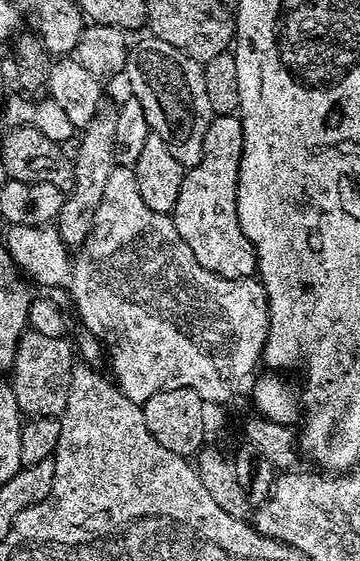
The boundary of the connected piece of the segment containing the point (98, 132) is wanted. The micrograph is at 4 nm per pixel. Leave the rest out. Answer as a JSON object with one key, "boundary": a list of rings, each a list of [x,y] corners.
{"boundary":[[[110,102],[105,103],[92,118],[92,122],[88,122],[85,128],[81,129],[80,154],[74,160],[74,181],[70,191],[65,193],[63,205],[60,206],[56,219],[56,227],[62,243],[67,246],[85,245],[90,239],[90,230],[96,223],[105,183],[108,182],[111,170],[116,166],[114,162],[116,114],[115,105],[113,103],[110,105]]]}

